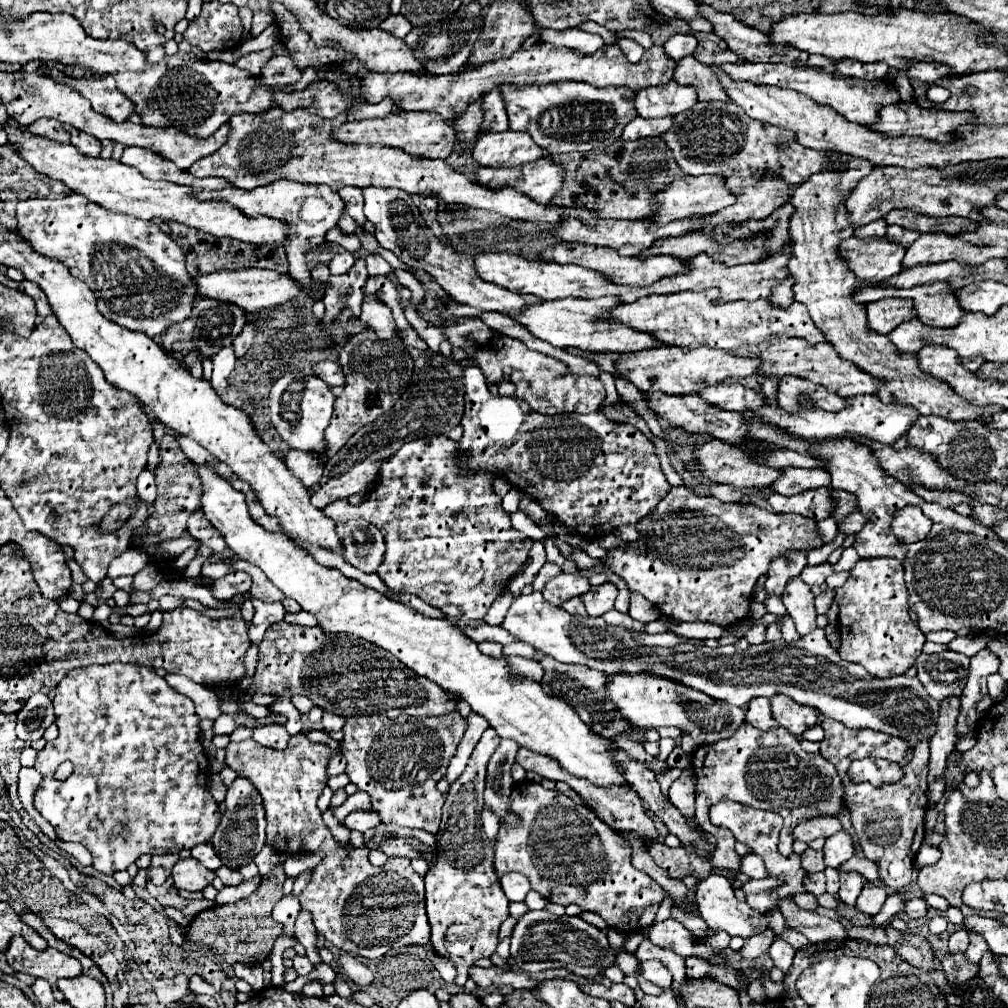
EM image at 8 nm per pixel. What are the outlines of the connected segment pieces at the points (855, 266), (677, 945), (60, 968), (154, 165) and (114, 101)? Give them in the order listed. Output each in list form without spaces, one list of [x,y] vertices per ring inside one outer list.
[[[851,237],[843,249],[845,257],[849,257],[849,269],[853,269],[859,281],[885,281],[903,269],[905,247],[887,237]]]
[[[667,919],[667,921],[653,925],[651,931],[649,931],[649,939],[651,939],[651,943],[655,943],[663,949],[671,949],[671,951],[675,951],[677,955],[683,955],[683,957],[693,955],[693,957],[709,959],[713,953],[721,955],[721,951],[711,949],[709,945],[695,945],[693,935],[675,919]]]
[[[15,935],[11,939],[11,945],[5,955],[15,971],[47,979],[57,1001],[63,1001],[63,993],[57,989],[57,979],[81,975],[81,963],[75,957],[69,957],[51,947],[37,951],[21,935]]]
[[[125,147],[121,161],[125,165],[133,165],[149,179],[165,179],[179,185],[191,185],[195,189],[223,189],[229,185],[229,181],[221,177],[193,177],[189,171],[183,171],[177,165],[173,165],[173,161],[137,147]]]
[[[57,73],[57,81],[65,81],[67,85],[73,85],[85,99],[91,101],[93,109],[97,113],[107,115],[113,121],[127,121],[135,113],[133,101],[129,101],[115,85],[111,75],[101,77],[69,77],[63,73]]]

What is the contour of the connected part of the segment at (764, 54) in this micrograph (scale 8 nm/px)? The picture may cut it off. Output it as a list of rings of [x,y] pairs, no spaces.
[[[705,5],[705,17],[713,23],[713,29],[719,37],[723,37],[731,51],[739,57],[745,57],[749,63],[787,63],[787,65],[805,65],[807,53],[793,49],[791,45],[773,45],[773,41],[757,31],[755,27],[747,27],[737,21],[729,13],[717,13],[709,5]]]

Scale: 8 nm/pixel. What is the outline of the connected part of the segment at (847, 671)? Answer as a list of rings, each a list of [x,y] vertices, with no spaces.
[[[533,591],[531,595],[517,597],[513,601],[513,605],[509,607],[501,627],[507,629],[511,635],[515,635],[519,641],[533,645],[539,653],[551,655],[553,659],[557,659],[561,663],[581,663],[591,669],[603,671],[607,675],[609,673],[637,673],[637,669],[641,669],[647,673],[657,673],[659,677],[669,677],[673,681],[681,681],[683,685],[689,685],[701,693],[707,693],[713,699],[721,699],[721,701],[727,701],[729,705],[737,705],[737,707],[745,705],[753,697],[761,697],[761,695],[771,697],[775,693],[783,693],[801,705],[817,707],[823,715],[827,715],[835,721],[841,721],[843,725],[847,725],[851,729],[875,729],[875,731],[903,737],[907,741],[929,739],[933,735],[933,725],[937,725],[939,703],[927,695],[925,687],[921,685],[921,681],[917,681],[917,677],[913,677],[913,679],[905,677],[905,675],[891,677],[891,679],[871,677],[865,669],[861,669],[861,665],[847,663],[837,655],[837,651],[829,645],[823,627],[817,627],[813,633],[809,633],[803,639],[793,641],[793,643],[785,643],[783,639],[777,639],[777,641],[751,645],[749,651],[741,651],[737,645],[721,645],[717,649],[709,649],[709,647],[695,647],[691,643],[677,645],[671,649],[663,649],[663,647],[649,649],[649,647],[637,645],[625,627],[607,625],[601,617],[569,615],[561,607],[555,607],[549,601],[545,601],[541,591]]]

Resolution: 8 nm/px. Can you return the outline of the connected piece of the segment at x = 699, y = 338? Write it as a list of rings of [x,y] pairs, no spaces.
[[[707,289],[701,293],[683,291],[673,295],[649,295],[637,299],[635,303],[619,305],[613,311],[613,317],[625,321],[633,329],[641,329],[653,333],[665,345],[709,345],[719,347],[725,351],[739,349],[741,343],[761,343],[773,335],[787,335],[787,337],[801,337],[807,343],[823,343],[827,341],[821,329],[809,317],[805,303],[793,301],[789,307],[773,305],[771,301],[731,301],[731,303],[717,303],[717,289]]]

